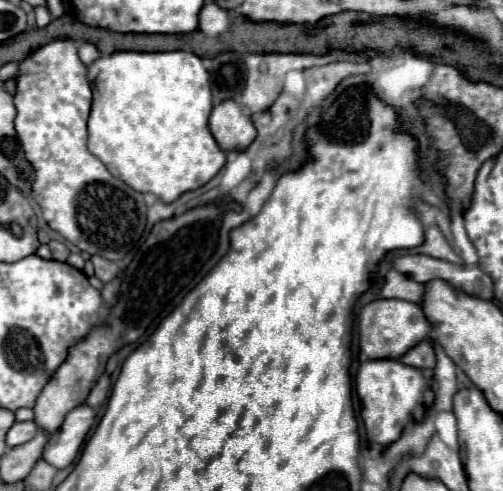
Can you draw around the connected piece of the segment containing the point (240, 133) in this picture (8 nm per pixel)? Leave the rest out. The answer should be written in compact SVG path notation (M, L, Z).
M224 99L214 105L208 125L214 139L224 151L246 149L256 137L250 115L246 115L234 99Z

